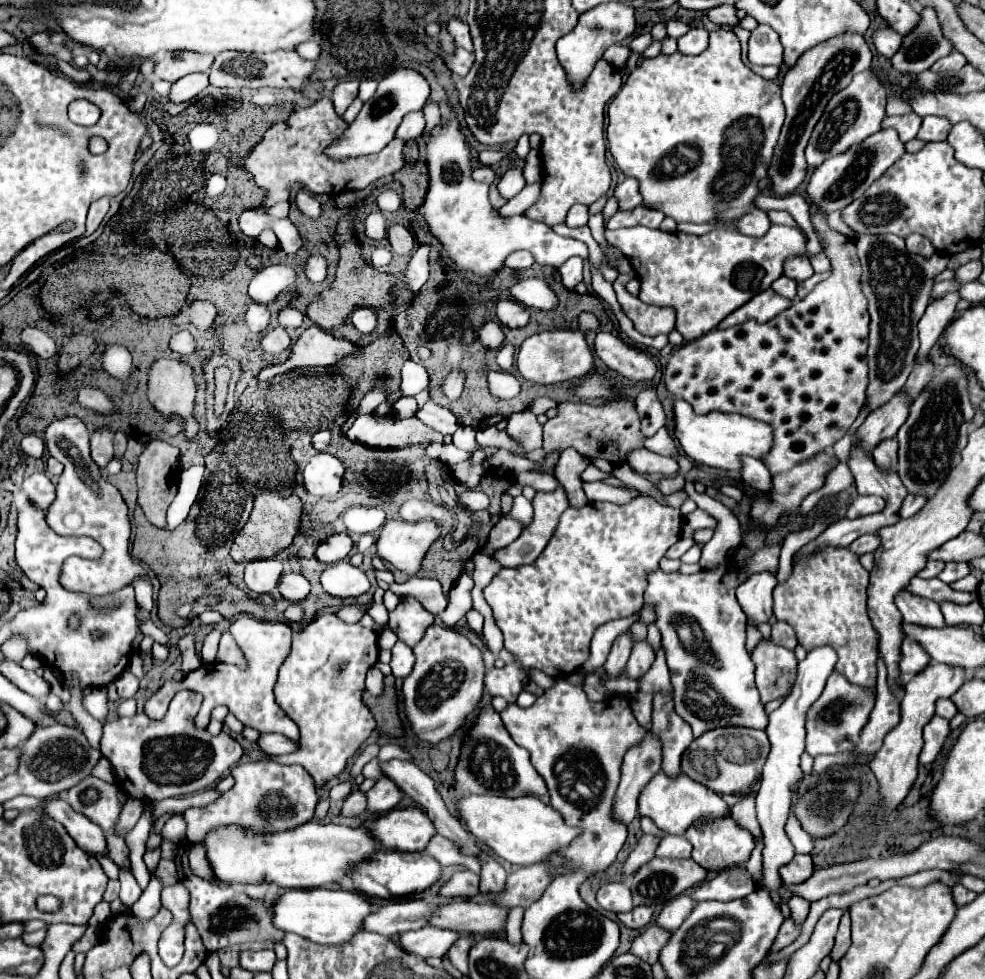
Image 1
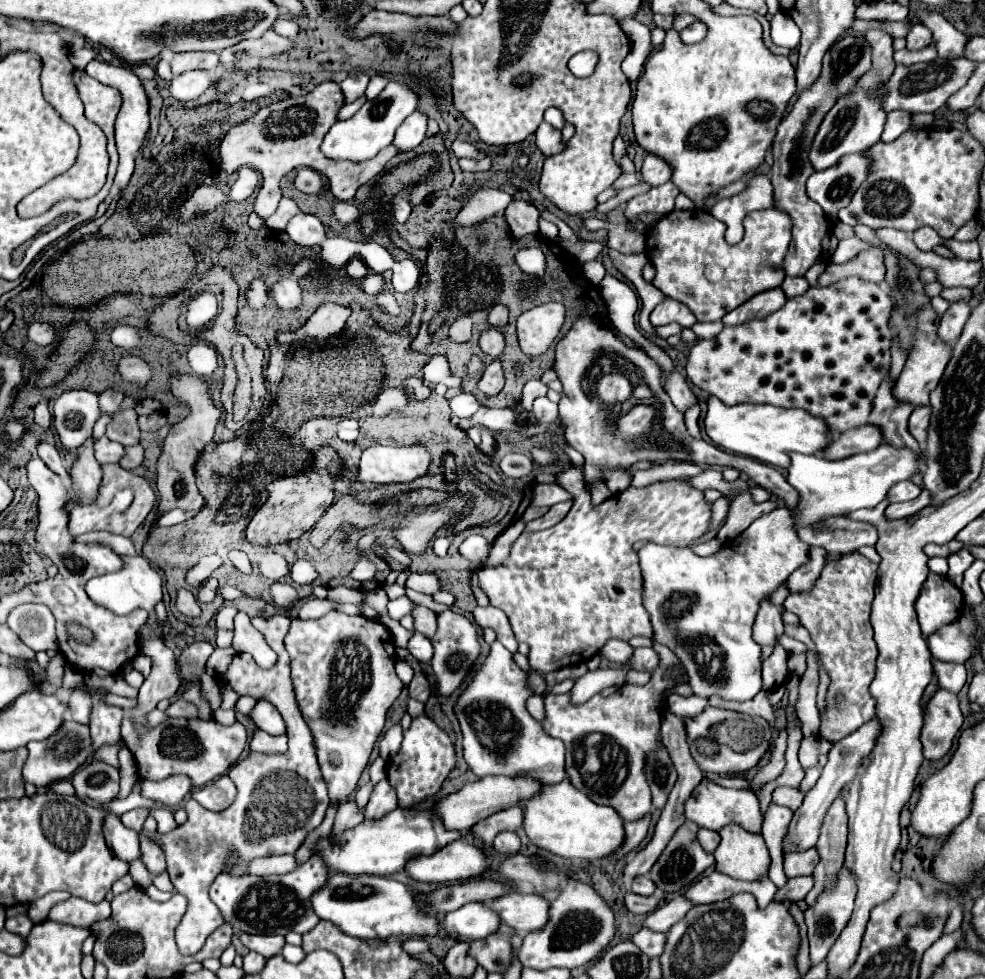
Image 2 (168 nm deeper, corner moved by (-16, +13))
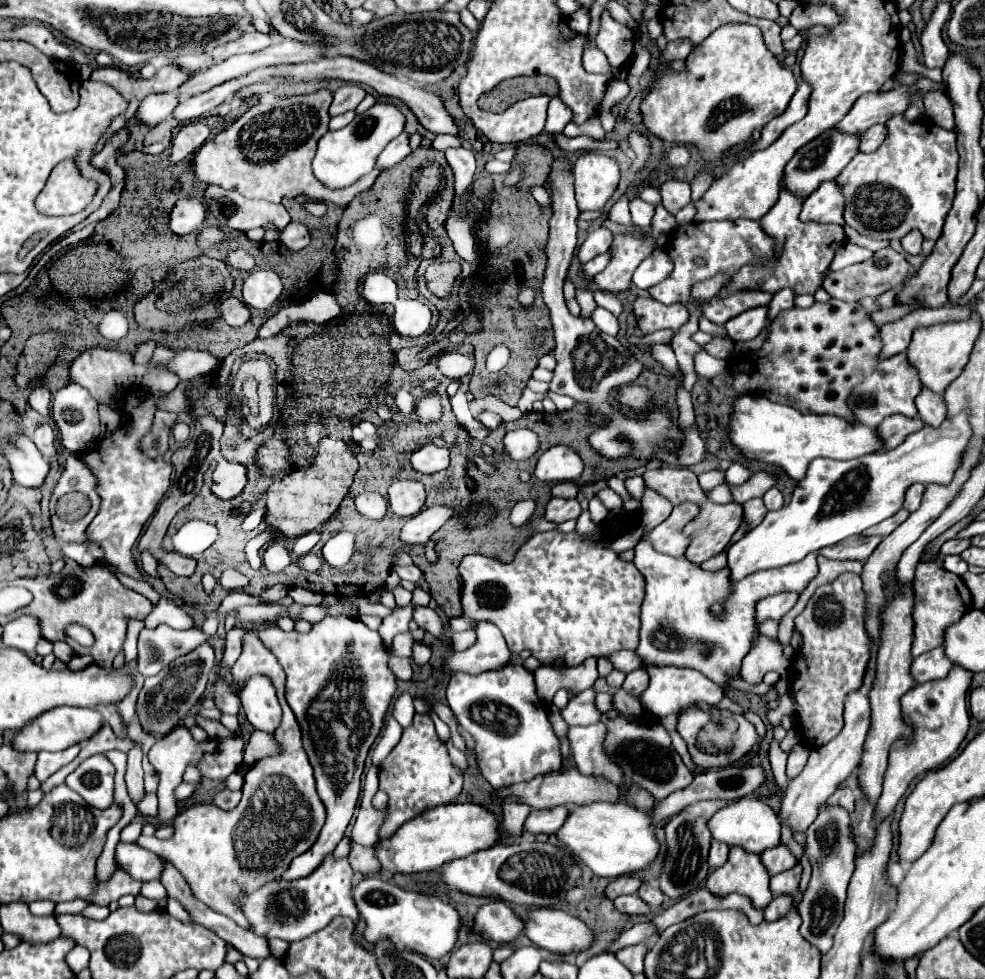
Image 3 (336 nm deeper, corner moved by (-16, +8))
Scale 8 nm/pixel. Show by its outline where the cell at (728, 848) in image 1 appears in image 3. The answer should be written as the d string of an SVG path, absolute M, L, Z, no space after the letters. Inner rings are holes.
M730 847L728 863L708 875L706 889L716 897L724 897L728 893L746 895L756 909L764 909L768 901L772 901L768 883L770 877L760 855L746 853L740 847Z

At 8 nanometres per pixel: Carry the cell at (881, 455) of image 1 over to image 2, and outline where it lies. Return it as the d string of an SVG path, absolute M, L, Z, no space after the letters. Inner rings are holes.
M928 406L916 408L908 418L908 432L916 438L920 446L924 446L924 432L928 428Z

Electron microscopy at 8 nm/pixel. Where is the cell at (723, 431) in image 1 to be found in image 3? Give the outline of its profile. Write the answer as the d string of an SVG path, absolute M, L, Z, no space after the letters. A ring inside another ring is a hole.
M742 395L736 401L730 421L730 439L748 459L778 465L796 481L806 477L806 469L816 457L856 459L860 455L876 453L884 445L876 429L870 429L860 421L848 421L836 415L804 415L790 405L772 403L760 395Z

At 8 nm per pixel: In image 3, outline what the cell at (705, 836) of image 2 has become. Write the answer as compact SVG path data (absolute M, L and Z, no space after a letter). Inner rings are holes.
M716 839L712 841L712 847L710 847L710 857L708 857L708 863L710 867L722 867L726 861L728 861L728 851L730 847L724 845L724 843L718 843Z

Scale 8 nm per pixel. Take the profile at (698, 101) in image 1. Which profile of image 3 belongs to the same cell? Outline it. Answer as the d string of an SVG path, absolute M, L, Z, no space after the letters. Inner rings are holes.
M724 25L688 55L686 73L668 71L652 83L642 103L642 117L652 135L698 147L704 161L714 165L728 149L748 143L754 129L780 115L796 89L794 73L766 49L760 29Z

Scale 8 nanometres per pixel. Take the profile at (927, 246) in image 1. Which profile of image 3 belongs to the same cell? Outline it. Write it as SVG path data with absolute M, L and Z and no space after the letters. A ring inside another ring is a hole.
M916 229L910 231L906 237L900 239L902 249L904 249L906 253L910 253L910 255L918 255L918 253L922 251L922 241L924 241L924 237L922 237Z

